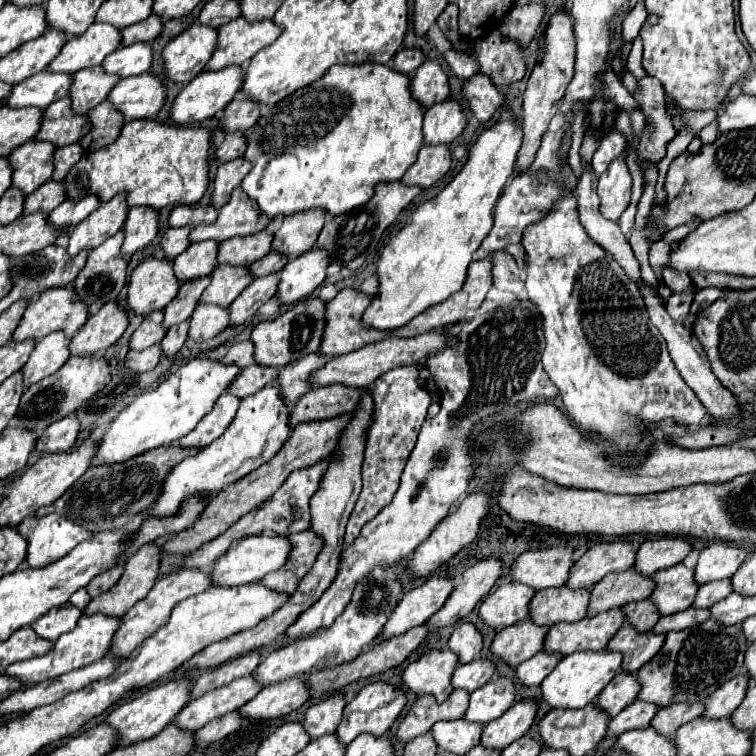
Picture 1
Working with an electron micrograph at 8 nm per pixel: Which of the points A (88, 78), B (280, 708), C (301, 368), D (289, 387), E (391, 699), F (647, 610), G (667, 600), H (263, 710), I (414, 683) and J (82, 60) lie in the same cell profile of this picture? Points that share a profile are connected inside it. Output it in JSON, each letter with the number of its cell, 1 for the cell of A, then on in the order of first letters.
{"A":1,"B":2,"C":3,"D":3,"E":4,"F":5,"G":6,"H":2,"I":7,"J":8}

